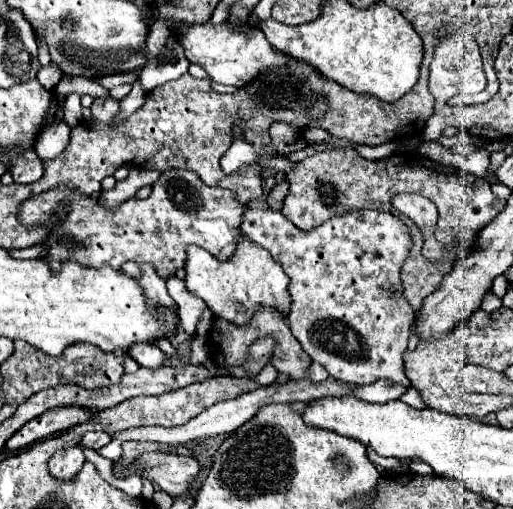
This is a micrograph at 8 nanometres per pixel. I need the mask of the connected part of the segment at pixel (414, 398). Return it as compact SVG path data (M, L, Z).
M412 387L412 389L408 389L406 393L404 393L404 397L400 397L404 403L408 403L410 407L416 407L416 409L424 409L426 405L424 405L424 401L422 401L422 397L420 397L420 393Z

